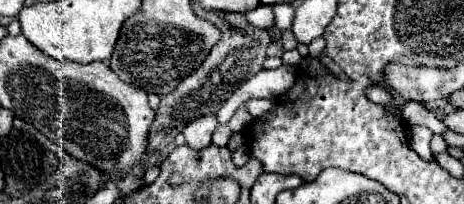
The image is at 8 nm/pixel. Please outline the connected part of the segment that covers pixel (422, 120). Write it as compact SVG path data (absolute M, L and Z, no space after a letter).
M411 102L405 106L405 122L407 124L423 124L429 130L433 130L435 134L443 134L447 130L447 126L433 112L429 112L423 104L417 104L417 102Z

